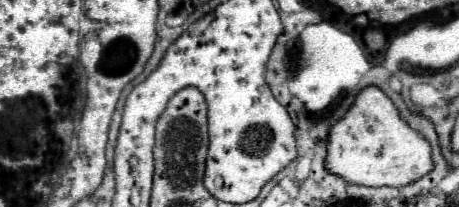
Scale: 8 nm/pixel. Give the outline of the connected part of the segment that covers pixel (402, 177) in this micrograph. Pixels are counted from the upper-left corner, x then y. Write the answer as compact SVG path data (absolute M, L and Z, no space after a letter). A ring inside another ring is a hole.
M380 87L362 89L346 115L330 127L326 149L326 171L348 183L366 187L404 187L434 169L432 147L426 137L414 131L400 115L396 105Z

